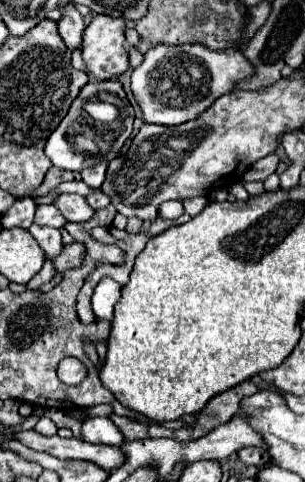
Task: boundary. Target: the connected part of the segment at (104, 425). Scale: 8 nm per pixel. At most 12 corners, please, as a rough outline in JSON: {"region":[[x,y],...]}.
{"region":[[111,418],[83,422],[83,440],[119,446],[125,438]]}

